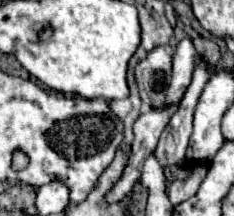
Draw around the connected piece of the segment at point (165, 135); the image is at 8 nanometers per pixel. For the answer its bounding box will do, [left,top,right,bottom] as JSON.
[154,62,210,170]

